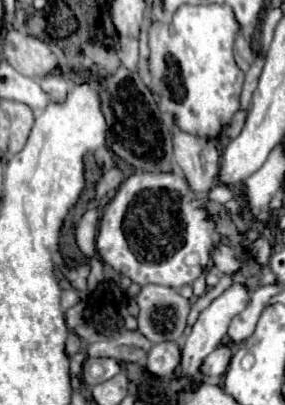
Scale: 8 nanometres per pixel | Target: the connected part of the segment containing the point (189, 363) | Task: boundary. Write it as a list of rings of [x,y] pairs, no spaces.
[[[231,283],[219,297],[215,297],[211,301],[211,305],[207,309],[201,311],[197,323],[193,325],[191,335],[185,339],[185,345],[181,349],[181,371],[183,371],[183,375],[195,377],[199,373],[199,367],[201,367],[203,359],[225,341],[227,327],[229,327],[231,319],[237,313],[241,313],[247,307],[247,303],[249,303],[249,289],[247,289],[247,285],[245,283]]]

